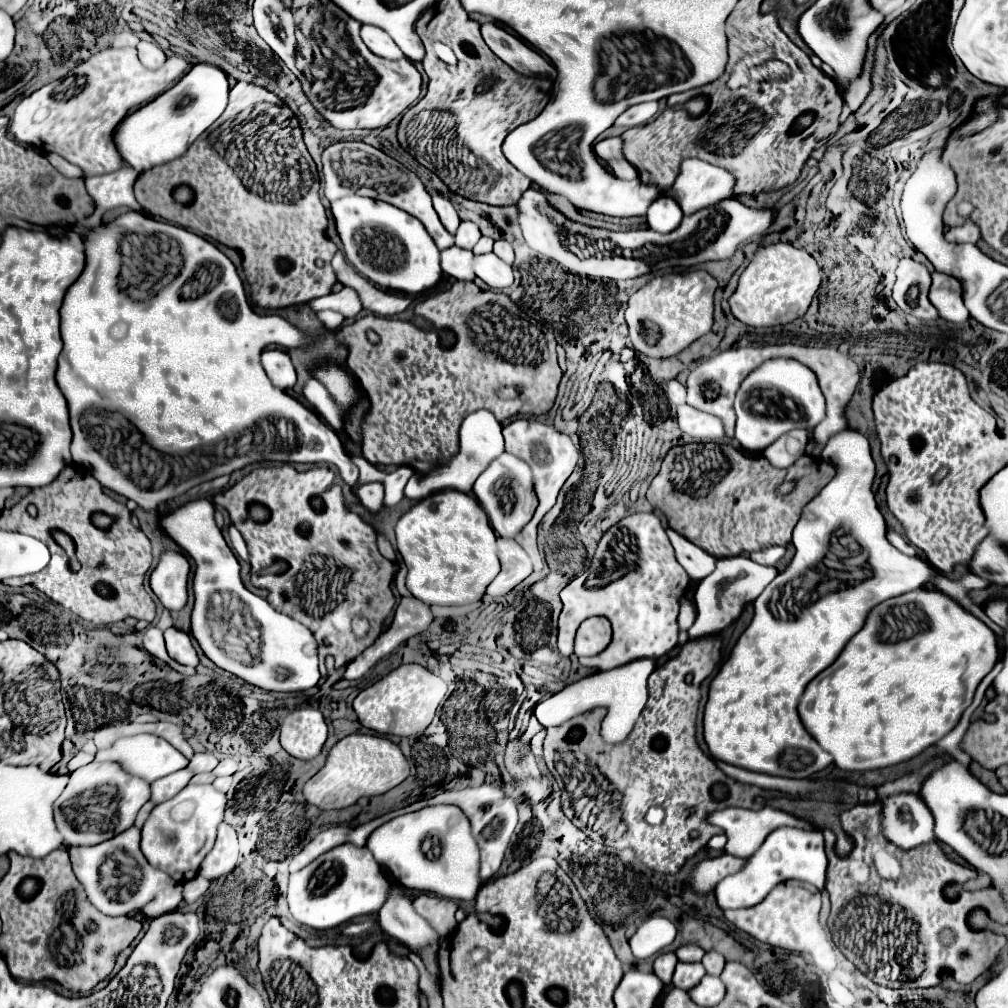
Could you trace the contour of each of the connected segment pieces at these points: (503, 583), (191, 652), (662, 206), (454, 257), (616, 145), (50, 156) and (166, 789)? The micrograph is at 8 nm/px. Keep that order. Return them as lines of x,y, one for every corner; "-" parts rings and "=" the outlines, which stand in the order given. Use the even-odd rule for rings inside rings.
498,537
498,557
502,563
502,571
486,589
486,593
492,597
506,595
532,573
532,561
528,553
514,539
=
170,627
170,629
164,631
164,639
166,639
168,655
172,659
176,659
182,665
192,665
192,667
196,667
200,663
196,647
194,647
194,643
192,643
192,639
190,639
188,633
=
662,195
658,197
650,209
648,209
648,227
654,229
654,231
660,231
660,233
670,233
674,231
680,221
682,221
684,213
682,209
678,207
678,201
676,199
670,199
668,195
=
450,247
440,251
440,265
442,271
454,279
460,281
472,281
476,275
472,271
472,251
460,249
460,247
=
608,137
608,139
602,139
594,145
594,151
598,153
598,157
602,161
608,161
612,157
624,157
622,155
622,139
620,137
=
47,153
46,158
50,161
50,164
64,176
71,178
71,174
78,174
72,175
72,177
82,177
82,171
79,167
67,162
64,158
56,155
56,153
=
184,767
182,771
174,771
174,773
158,779
158,781
154,781
152,783
152,801
154,803
168,801
176,793
180,793
188,785
190,779
192,779
192,771
188,767

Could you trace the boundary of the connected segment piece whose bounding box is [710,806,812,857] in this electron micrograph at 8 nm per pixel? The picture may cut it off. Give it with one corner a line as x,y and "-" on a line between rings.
726,809
726,811
716,811
710,821
718,827
722,827
728,835
726,843
726,853
736,855
736,857
750,857
758,850
766,837
778,829
778,827
804,827
812,829
802,819
790,817
782,811
764,809
758,811
748,811
748,809

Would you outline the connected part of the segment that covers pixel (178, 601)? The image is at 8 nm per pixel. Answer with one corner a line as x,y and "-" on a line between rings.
166,549
150,575
150,587
168,611
182,611
188,603
190,563
178,549

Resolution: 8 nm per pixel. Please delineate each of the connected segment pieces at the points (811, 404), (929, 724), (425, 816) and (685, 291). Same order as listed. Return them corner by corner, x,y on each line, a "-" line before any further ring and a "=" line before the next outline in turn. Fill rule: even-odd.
770,359
754,369
736,395
736,439
746,451
764,451
790,429
816,427
826,415
826,401
814,373
794,359
=
910,591
904,593
900,597
892,597
890,601
884,601
880,605
876,605
870,613
868,619
864,623
864,627
846,643
846,647
842,649
842,653
838,655
838,659
824,669
820,675
816,675
810,685
806,687
800,705
798,705
798,713
802,719
802,725
806,727
806,731
818,741
818,745
828,751
834,757
834,763
840,769
846,771
872,771
872,769
882,769
882,767
890,767
902,761
908,761
912,757
916,757
918,753
922,753
926,747
934,745
938,739
942,739
946,733
950,733
956,723
960,721
964,709
972,703
974,691
978,687
978,683
984,679
986,673
990,673
990,669
994,667
994,663
998,661
998,645
996,645
996,635
994,631
980,621
978,617
974,617
970,611
966,611
962,605
958,605
952,597
940,593
940,591
=
430,805
394,817
370,833
366,847
408,889
436,893
456,901
472,901
482,885
480,851
470,833
470,821
456,805
=
706,271
668,273
650,279
630,297
626,309
626,323
634,349
648,357
674,357
690,343
704,337
712,327
716,289
718,281

